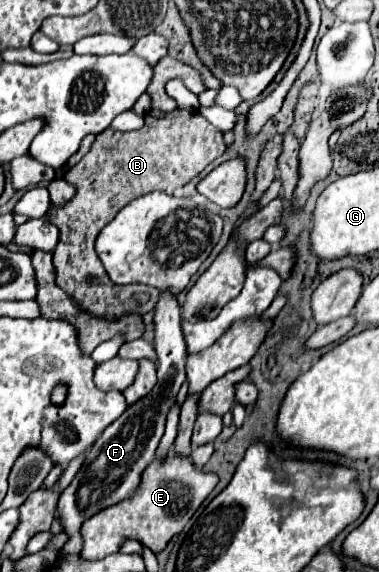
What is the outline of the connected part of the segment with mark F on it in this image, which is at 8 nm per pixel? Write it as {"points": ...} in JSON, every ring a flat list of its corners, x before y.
{"points":[[160,294,160,302,156,304,154,324,156,324,154,348,158,354,158,384,148,396,132,404,116,422,112,422,112,426,108,426,104,434,100,434,100,438,94,442,92,450,88,452,82,470,76,474,72,484,60,496,56,518,64,524,64,532,70,534,70,540,62,548,62,554,80,554,83,545,80,529,84,520,112,504,130,498,140,484,142,470,156,456,156,448,164,434,168,408,174,404,176,394,182,382,186,380,186,372,184,372,186,342,182,336,180,308,176,298,172,298,170,294]]}

